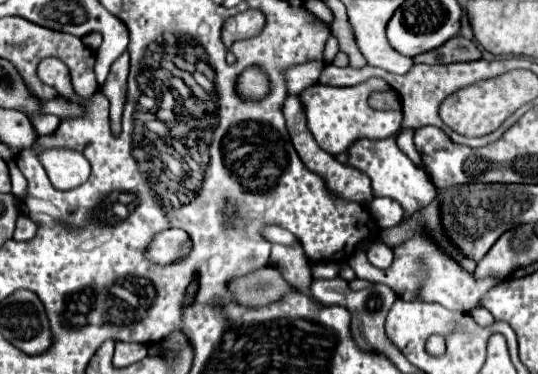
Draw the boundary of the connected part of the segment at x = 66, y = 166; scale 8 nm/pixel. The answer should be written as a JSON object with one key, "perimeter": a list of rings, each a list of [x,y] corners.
{"perimeter":[[[44,149],[40,161],[54,187],[78,187],[90,177],[90,163],[80,151],[72,149]]]}

